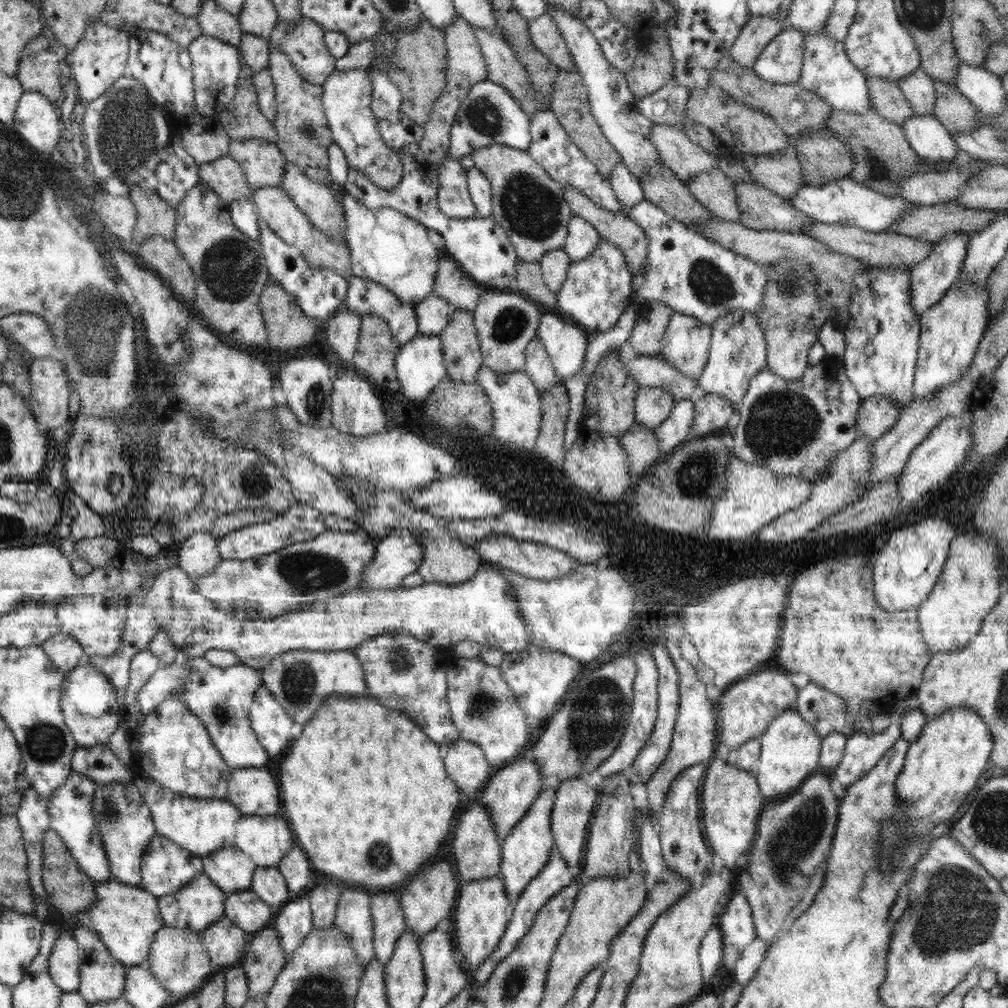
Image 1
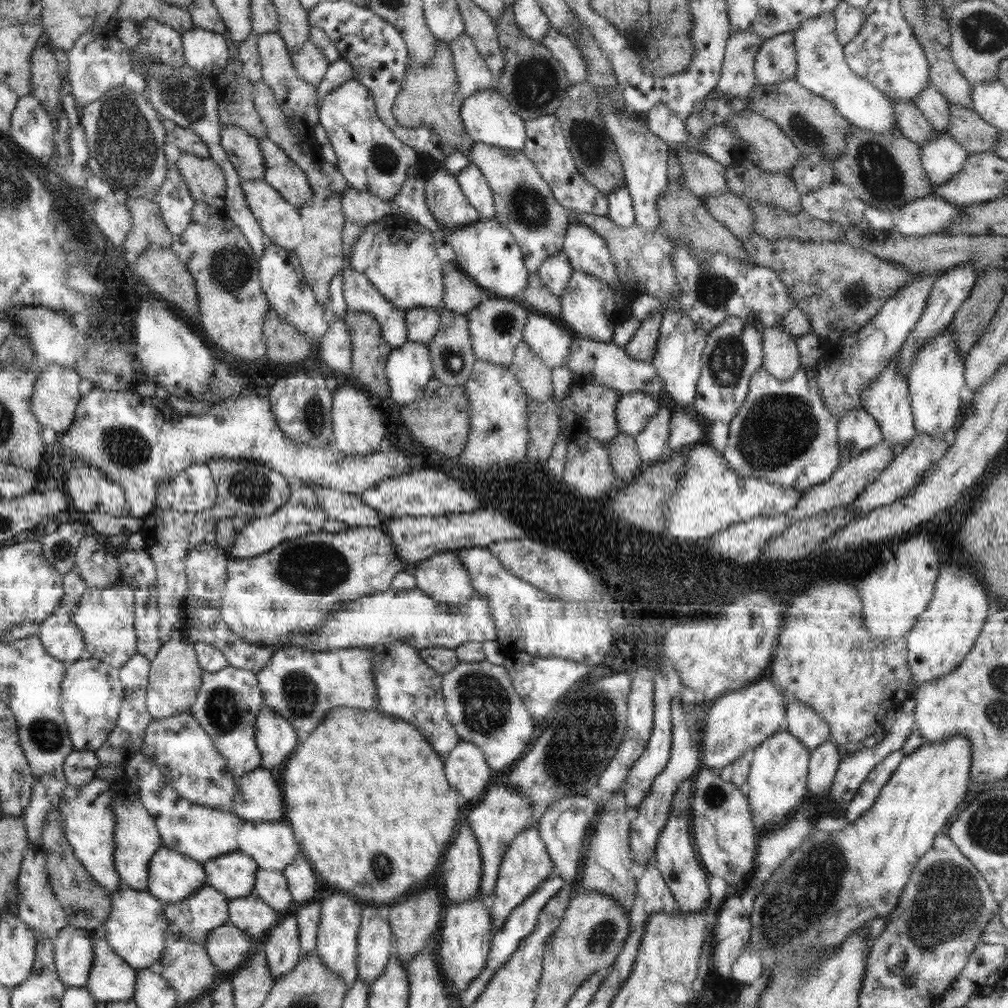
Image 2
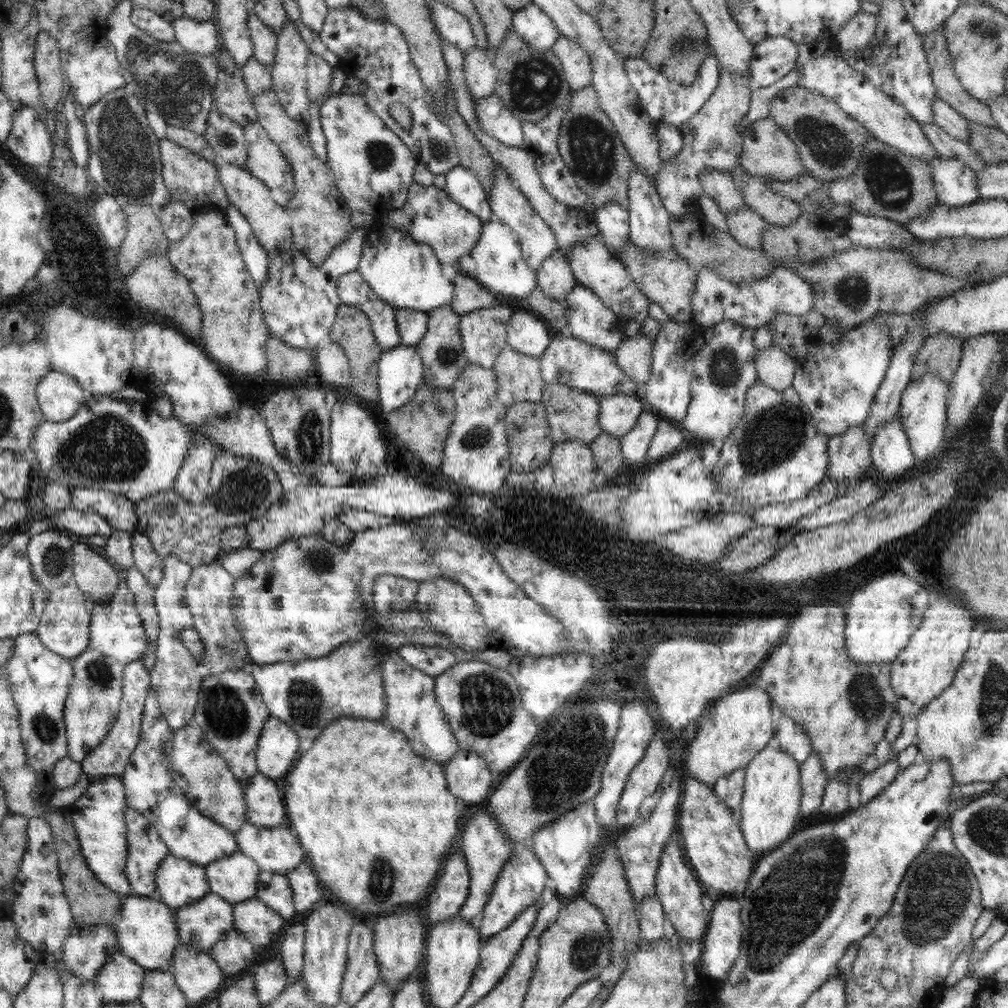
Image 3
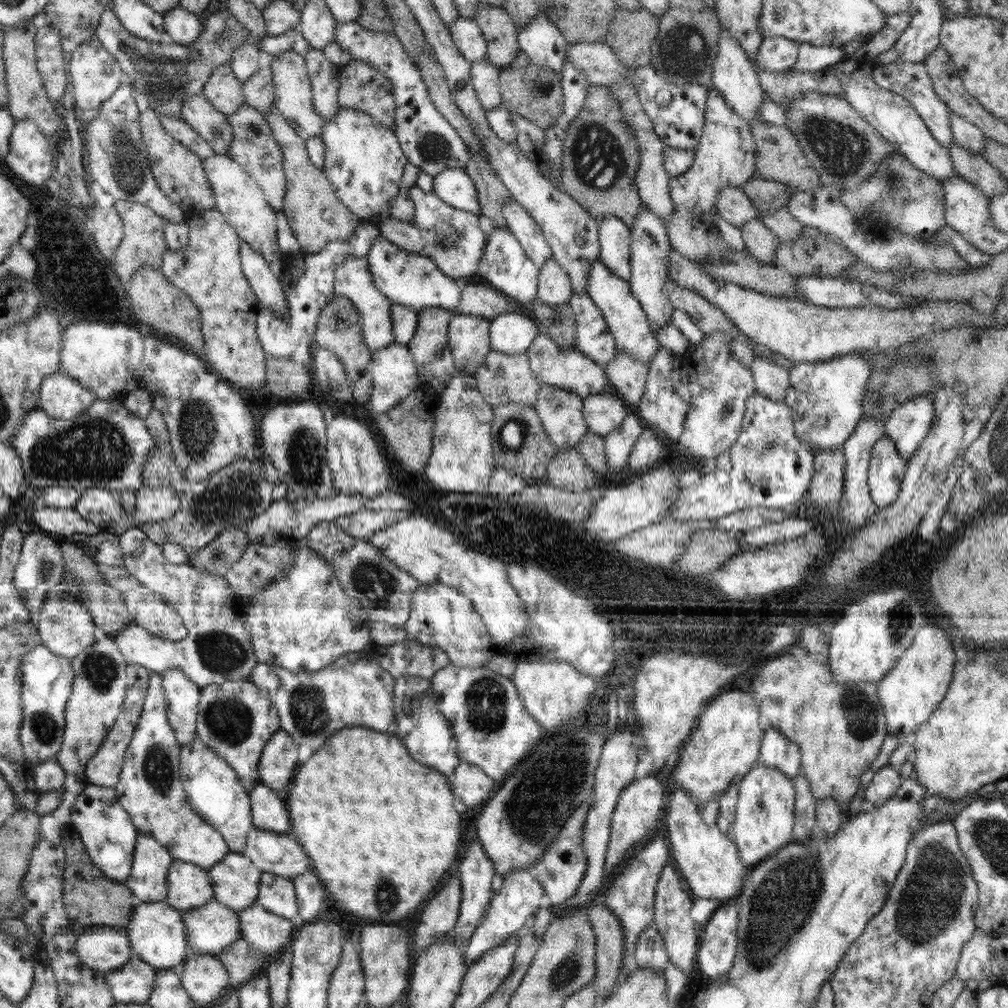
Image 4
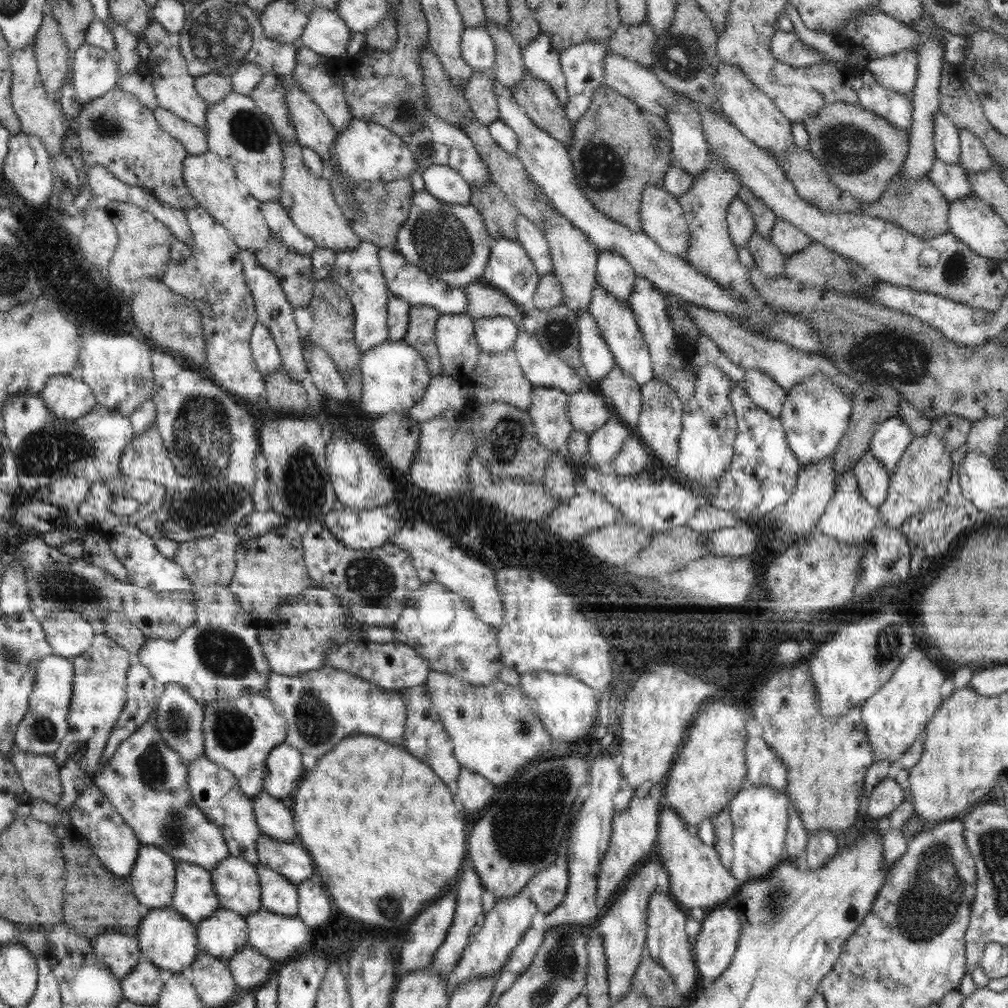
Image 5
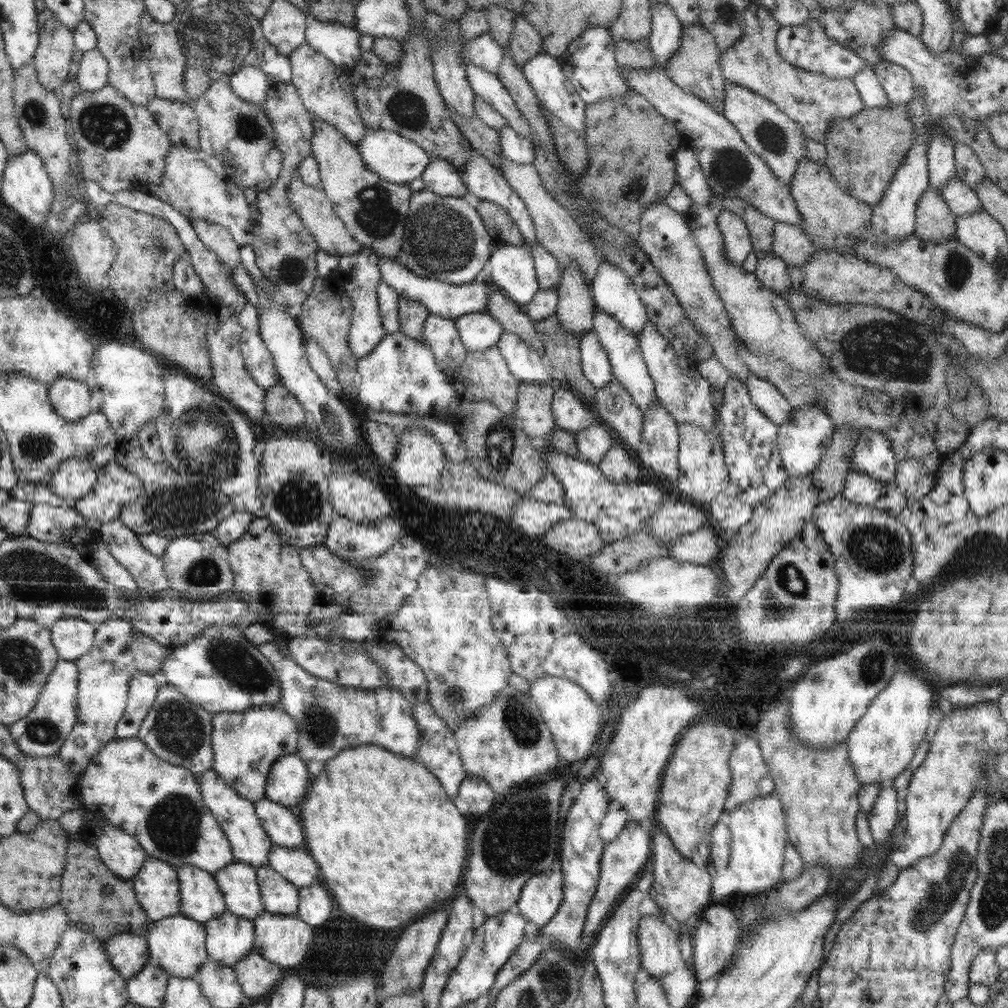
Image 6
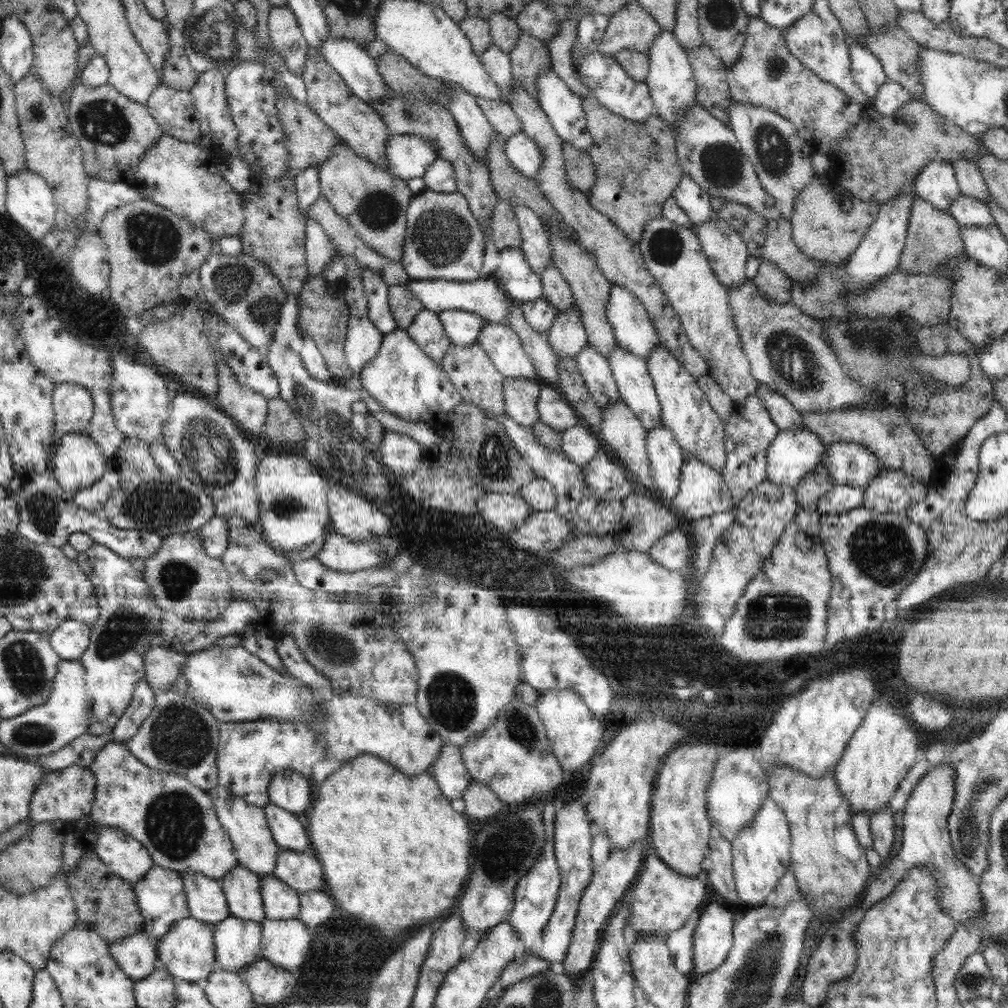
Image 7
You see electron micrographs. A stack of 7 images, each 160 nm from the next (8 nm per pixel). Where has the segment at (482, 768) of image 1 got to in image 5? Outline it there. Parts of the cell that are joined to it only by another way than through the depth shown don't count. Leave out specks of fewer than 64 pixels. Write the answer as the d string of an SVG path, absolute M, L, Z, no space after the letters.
M461 767L452 789L454 796L460 798L466 810L482 810L496 794L496 790L500 790L480 774L464 767Z

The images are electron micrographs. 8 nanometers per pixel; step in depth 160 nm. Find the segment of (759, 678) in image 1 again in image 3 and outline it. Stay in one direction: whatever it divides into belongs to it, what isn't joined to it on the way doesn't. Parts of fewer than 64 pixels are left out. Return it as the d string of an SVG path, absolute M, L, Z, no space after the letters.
M748 687L741 692L725 695L712 702L699 716L696 737L686 752L687 776L693 776L704 784L716 784L720 776L727 777L747 764L775 736L772 726L770 695L759 687Z

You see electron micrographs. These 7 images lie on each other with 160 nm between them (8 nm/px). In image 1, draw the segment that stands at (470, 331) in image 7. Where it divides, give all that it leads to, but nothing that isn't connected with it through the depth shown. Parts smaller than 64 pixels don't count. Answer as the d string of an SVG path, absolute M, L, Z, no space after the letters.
M544 311L537 328L538 339L553 363L556 376L563 381L582 370L588 332L557 311Z

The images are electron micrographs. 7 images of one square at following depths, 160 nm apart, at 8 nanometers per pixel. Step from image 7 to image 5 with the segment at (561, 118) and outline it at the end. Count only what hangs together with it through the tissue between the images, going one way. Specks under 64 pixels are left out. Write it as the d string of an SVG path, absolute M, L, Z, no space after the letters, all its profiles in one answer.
M546 33L539 35L522 49L525 71L532 77L546 82L554 91L554 96L562 107L568 105L567 82L560 64L560 50L556 50Z

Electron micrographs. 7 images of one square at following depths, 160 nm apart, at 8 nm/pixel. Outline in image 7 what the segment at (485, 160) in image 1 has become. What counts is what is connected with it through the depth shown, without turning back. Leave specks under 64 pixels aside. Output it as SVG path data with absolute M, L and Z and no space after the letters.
M549 264L539 275L543 286L542 298L548 300L558 312L568 310L573 304L575 305L570 285L553 264Z

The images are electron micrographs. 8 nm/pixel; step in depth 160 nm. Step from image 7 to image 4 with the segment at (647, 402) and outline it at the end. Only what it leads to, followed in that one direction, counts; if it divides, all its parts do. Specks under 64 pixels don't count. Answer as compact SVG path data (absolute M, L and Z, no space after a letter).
M595 258L589 270L587 293L600 309L601 315L608 325L608 330L614 337L617 352L625 352L628 356L649 367L660 344L658 344L655 334L650 330L645 310L631 293L628 280L622 280L611 270L608 270L608 267L599 258Z

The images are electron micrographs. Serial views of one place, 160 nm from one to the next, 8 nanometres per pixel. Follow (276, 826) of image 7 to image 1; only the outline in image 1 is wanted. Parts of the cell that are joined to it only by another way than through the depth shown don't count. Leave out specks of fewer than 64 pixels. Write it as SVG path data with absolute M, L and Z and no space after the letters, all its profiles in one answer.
M265 768L232 769L225 799L242 815L252 817L276 815L280 810L278 780Z

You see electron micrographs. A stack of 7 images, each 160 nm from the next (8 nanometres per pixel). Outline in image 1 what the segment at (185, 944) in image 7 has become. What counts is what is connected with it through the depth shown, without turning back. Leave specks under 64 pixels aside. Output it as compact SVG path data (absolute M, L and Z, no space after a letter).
M111 877L104 882L95 882L95 889L97 892L97 903L90 909L65 920L61 917L61 914L55 909L52 913L51 920L46 923L52 923L53 925L59 926L59 932L64 932L64 930L73 930L76 927L83 926L90 929L94 929L100 937L100 940L104 943L104 946L109 950L109 953L118 962L121 962L125 967L144 965L145 960L150 954L150 945L154 940L155 934L163 927L163 918L159 913L159 908L157 905L158 898L155 897L150 892L145 891L139 886L130 886L116 880Z

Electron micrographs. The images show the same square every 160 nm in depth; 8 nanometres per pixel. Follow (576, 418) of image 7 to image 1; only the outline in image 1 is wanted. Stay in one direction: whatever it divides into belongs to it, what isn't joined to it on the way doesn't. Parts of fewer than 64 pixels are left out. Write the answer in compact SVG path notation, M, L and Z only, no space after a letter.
M640 388L635 394L633 410L635 422L646 428L655 429L668 418L676 400L667 391L660 388Z

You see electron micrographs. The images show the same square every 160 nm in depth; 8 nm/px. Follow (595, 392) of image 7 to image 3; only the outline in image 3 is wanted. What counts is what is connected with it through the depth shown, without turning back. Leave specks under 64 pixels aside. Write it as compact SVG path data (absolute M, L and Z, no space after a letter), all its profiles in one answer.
M577 283L564 301L571 337L608 352L615 351L622 343L625 337L619 330L618 317L593 290Z

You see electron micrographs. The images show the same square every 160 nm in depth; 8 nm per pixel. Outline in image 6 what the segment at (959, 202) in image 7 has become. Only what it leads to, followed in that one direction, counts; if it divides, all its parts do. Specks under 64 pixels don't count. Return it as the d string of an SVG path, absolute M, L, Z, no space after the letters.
M956 176L944 188L940 188L939 194L956 218L982 210L976 191Z

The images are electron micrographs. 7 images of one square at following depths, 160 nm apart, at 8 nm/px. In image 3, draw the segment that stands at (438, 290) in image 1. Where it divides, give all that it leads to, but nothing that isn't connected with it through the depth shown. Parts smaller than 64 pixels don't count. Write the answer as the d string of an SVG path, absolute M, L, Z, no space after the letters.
M459 272L453 281L454 296L449 304L456 314L468 314L476 309L497 304L496 295L485 289L475 278Z

